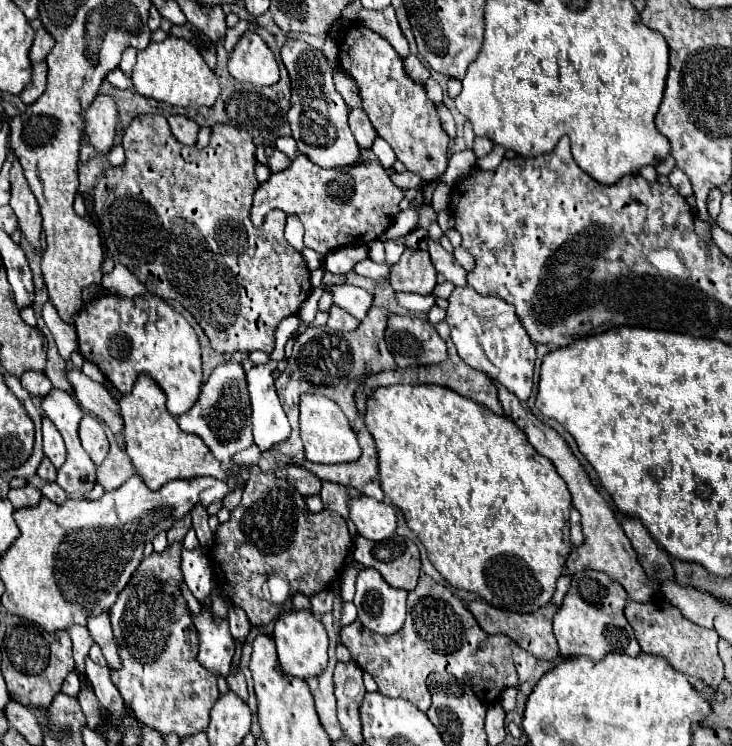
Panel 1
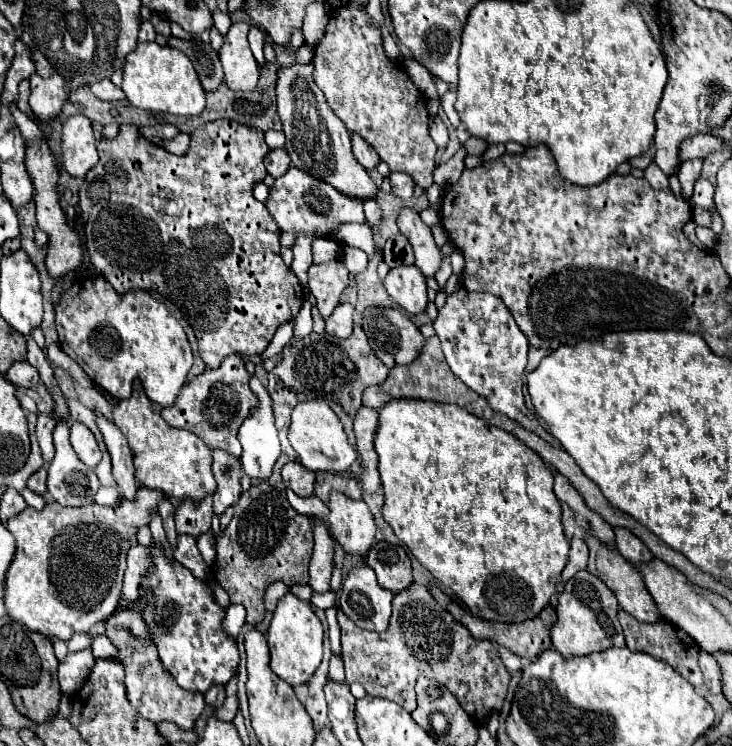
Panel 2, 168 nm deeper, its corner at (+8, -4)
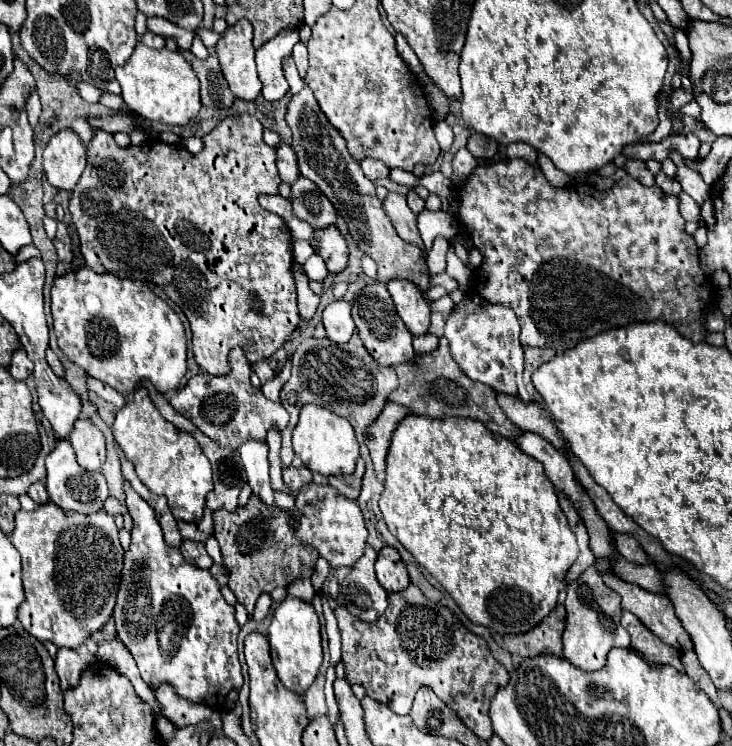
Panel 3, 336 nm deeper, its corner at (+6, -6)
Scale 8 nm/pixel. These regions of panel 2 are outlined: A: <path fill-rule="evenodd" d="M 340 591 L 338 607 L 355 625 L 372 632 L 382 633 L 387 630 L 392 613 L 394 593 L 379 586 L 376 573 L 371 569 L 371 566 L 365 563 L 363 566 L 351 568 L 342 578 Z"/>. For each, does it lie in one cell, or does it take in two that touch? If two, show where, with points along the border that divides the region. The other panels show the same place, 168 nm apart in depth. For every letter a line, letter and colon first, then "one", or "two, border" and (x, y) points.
A: one

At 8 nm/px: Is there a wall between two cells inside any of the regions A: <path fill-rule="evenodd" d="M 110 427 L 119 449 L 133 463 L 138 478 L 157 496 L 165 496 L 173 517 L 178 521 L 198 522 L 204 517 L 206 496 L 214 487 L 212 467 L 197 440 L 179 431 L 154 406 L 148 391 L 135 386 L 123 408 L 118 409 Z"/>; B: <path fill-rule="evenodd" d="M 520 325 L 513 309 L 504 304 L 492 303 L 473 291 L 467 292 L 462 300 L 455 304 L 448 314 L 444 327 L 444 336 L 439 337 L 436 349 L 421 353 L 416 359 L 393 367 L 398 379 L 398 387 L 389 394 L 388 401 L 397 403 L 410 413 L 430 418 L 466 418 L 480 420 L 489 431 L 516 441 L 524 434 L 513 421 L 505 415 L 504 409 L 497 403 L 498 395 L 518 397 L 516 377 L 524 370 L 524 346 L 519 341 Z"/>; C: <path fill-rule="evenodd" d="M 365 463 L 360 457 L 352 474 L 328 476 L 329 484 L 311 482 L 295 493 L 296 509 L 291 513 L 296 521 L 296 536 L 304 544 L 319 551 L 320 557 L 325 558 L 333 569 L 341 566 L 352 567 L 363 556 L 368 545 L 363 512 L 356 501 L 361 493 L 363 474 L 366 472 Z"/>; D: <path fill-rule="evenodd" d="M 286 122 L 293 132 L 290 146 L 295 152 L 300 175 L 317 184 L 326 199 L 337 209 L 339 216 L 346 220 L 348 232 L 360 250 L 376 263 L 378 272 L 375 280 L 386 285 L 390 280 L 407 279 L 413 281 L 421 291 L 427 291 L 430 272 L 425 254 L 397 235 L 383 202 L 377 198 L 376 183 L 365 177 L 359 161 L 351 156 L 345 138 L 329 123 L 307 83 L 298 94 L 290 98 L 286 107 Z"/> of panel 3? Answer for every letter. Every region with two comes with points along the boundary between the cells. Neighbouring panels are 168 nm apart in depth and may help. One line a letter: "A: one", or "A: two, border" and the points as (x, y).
A: one
B: two, border (444, 336), (448, 343), (449, 354), (457, 368), (467, 378), (490, 387), (497, 395)
C: two, border (329, 484), (347, 498), (355, 501)
D: one

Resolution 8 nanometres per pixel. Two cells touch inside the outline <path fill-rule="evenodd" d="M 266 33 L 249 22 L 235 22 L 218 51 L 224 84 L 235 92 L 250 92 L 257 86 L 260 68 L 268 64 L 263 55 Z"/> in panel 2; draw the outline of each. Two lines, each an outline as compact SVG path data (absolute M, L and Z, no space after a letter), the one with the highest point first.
M235 22L229 28L218 51L224 84L235 92L250 92L257 86L260 68L248 42L249 22Z
M250 25L250 30L248 33L248 42L253 57L259 68L263 68L265 64L268 64L267 60L265 60L265 56L263 55L264 46L267 41L266 33L264 31L258 29L258 26Z

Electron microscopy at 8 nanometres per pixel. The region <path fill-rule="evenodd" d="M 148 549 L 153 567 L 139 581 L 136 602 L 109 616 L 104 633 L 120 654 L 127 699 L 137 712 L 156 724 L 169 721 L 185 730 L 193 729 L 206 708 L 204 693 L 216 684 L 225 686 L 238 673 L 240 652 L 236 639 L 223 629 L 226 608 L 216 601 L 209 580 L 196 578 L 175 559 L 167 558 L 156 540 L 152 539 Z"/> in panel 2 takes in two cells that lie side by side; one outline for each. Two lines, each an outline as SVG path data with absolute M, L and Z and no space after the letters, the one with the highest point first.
M152 539L148 549L153 567L139 581L137 598L143 602L140 612L143 620L147 622L151 641L154 642L159 655L159 662L162 662L163 668L169 671L171 677L175 678L175 682L185 690L206 693L216 684L225 686L238 673L237 667L239 667L240 661L236 639L223 629L226 608L216 601L209 580L204 581L196 578L188 568L183 567L175 559L167 558L163 547L156 540Z
M136 599L127 609L113 613L106 619L106 636L116 646L120 654L124 669L124 686L127 689L127 699L137 712L147 721L158 723L162 721L174 722L174 725L181 728L193 729L196 721L206 708L204 693L185 690L175 682L169 671L165 670L162 662L159 662L159 655L155 644L151 641L151 633L147 622L143 620L140 612L143 602Z

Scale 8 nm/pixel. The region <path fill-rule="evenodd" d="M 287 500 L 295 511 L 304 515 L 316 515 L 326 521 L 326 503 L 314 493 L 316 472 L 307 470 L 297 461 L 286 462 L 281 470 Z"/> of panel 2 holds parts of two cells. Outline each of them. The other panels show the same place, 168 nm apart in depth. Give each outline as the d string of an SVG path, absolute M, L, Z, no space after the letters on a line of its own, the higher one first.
M298 460L286 462L281 474L284 488L291 489L297 496L307 497L314 493L316 472L307 470Z
M286 489L287 500L292 503L295 511L304 515L316 515L322 520L326 521L326 515L328 515L328 509L326 509L326 503L323 503L315 493L312 496L302 497L294 494L291 489Z

